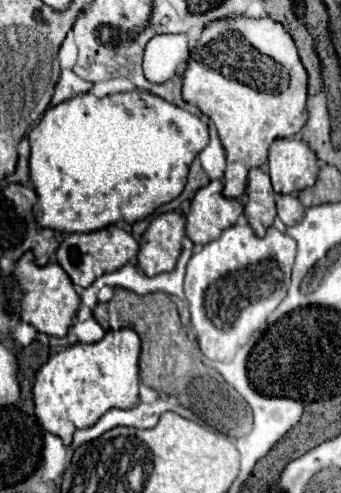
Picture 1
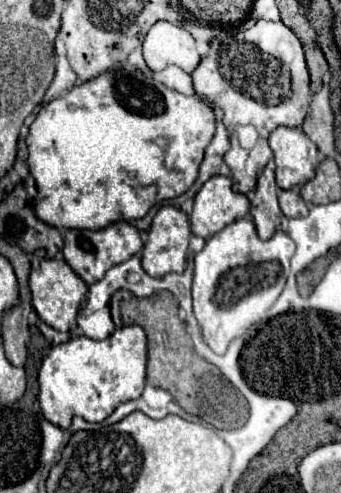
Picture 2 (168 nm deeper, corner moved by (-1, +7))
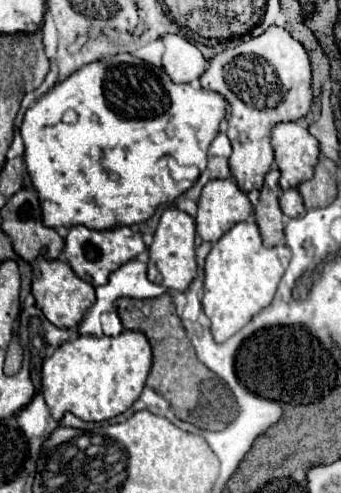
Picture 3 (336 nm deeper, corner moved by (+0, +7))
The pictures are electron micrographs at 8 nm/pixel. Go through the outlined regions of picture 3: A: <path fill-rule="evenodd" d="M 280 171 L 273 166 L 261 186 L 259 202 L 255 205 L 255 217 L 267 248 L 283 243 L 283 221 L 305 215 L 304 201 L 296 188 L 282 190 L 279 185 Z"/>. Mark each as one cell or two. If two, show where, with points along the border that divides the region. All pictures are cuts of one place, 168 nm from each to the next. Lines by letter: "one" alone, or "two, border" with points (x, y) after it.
A: two, border (282, 190), (278, 196), (278, 202), (285, 218)

